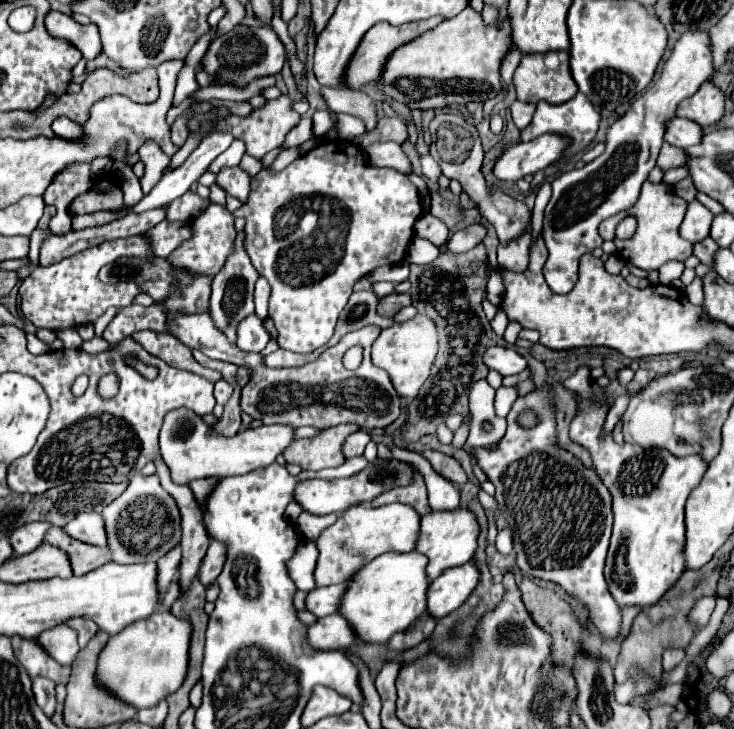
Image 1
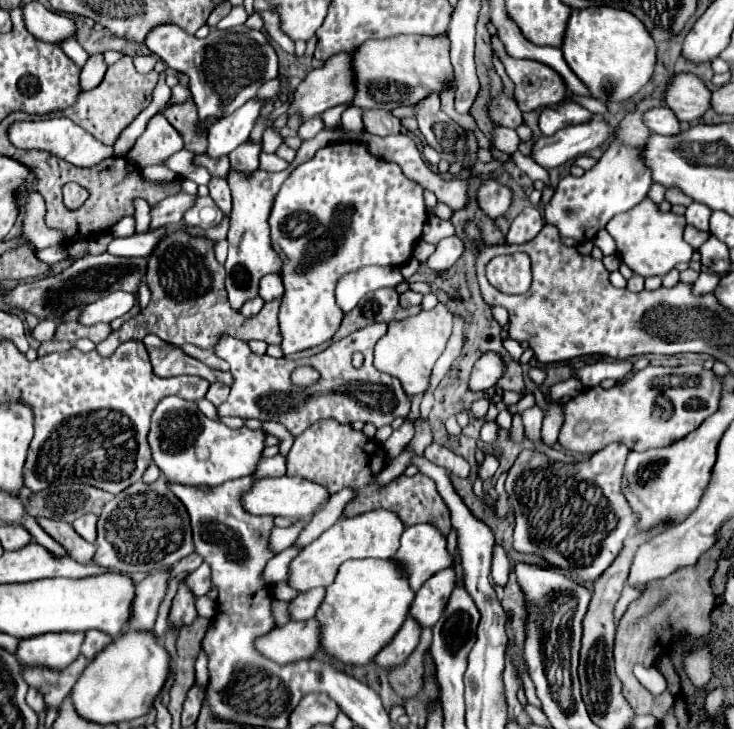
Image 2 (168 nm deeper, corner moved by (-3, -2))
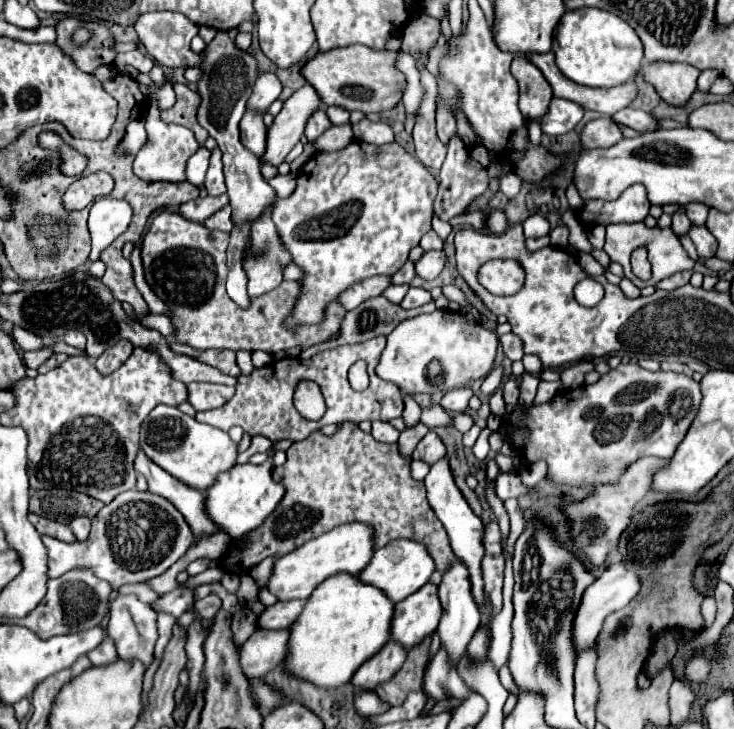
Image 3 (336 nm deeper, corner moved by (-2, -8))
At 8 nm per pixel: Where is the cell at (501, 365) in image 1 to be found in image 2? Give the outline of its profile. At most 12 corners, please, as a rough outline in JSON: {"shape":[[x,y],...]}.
{"shape":[[486,352],[472,368],[468,388],[488,390],[504,374],[496,352]]}

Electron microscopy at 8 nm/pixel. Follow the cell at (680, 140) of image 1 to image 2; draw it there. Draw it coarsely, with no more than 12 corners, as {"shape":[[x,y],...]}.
{"shape":[[668,106],[648,110],[644,124],[654,134],[682,130]]}

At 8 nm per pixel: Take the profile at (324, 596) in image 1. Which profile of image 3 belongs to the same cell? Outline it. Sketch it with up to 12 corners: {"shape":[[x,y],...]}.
{"shape":[[307,600],[277,602],[259,616],[259,628],[291,628]]}

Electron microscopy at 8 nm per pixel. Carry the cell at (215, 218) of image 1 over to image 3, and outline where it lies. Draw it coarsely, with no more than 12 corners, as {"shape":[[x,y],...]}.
{"shape":[[221,150],[211,154],[205,188],[209,196],[225,194]]}

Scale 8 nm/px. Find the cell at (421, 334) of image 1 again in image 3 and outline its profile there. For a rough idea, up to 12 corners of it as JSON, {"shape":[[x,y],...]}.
{"shape":[[435,310],[403,320],[377,376],[403,394],[483,378],[495,332]]}

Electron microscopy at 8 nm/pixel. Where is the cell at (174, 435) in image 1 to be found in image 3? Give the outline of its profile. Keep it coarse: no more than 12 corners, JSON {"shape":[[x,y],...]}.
{"shape":[[153,408],[141,450],[195,490],[237,464],[227,432]]}

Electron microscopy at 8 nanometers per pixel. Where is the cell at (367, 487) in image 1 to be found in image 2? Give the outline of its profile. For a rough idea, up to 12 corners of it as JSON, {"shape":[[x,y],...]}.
{"shape":[[260,478],[242,498],[254,516],[314,516],[328,492],[304,478]]}

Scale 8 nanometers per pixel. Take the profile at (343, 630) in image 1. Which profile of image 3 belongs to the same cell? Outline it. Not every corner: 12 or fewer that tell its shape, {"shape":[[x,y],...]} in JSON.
{"shape":[[257,628],[239,650],[247,678],[289,656],[289,630]]}

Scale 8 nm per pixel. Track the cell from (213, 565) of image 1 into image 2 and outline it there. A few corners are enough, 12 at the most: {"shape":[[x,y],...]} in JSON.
{"shape":[[204,562],[184,578],[196,598],[212,588],[210,566]]}

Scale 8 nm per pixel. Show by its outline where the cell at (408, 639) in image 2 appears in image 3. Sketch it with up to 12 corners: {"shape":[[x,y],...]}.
{"shape":[[389,640],[359,668],[351,684],[375,690],[407,660],[407,648]]}

